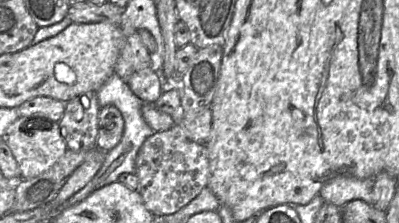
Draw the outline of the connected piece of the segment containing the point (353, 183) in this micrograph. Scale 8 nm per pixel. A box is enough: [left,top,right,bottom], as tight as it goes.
[321,176,374,207]

